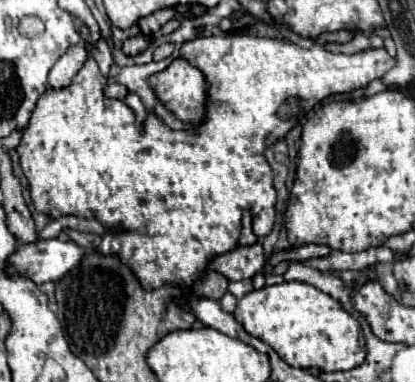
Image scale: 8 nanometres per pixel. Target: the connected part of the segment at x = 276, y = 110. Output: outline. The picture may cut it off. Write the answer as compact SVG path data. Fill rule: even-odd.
M339 30L339 32L329 32L329 34L321 34L321 44L315 42L313 48L301 48L293 42L287 40L279 40L279 38L259 38L253 34L229 34L229 36L211 36L211 38L195 38L187 44L181 46L181 56L191 64L197 66L207 82L211 84L209 88L209 100L207 100L207 116L205 120L197 126L195 130L189 132L175 132L169 126L157 126L157 116L149 116L143 130L139 132L139 128L135 126L135 114L133 110L125 108L123 100L113 100L105 96L105 86L107 86L107 78L99 72L97 64L93 58L87 60L87 64L79 70L79 74L73 78L73 82L67 88L61 90L47 90L39 102L37 108L31 114L31 122L29 126L23 130L21 142L17 146L17 154L19 154L19 164L21 170L29 182L29 192L31 192L31 202L35 206L35 210L39 210L45 216L53 216L53 218L61 218L61 216L77 216L77 218L97 218L101 224L105 224L107 228L123 228L123 234L119 234L119 230L113 230L113 234L103 236L103 242L99 246L101 252L117 252L121 256L121 260L125 260L125 264L129 264L133 268L133 274L141 280L143 288L161 288L161 284L193 284L193 280L197 276L201 276L201 272L205 270L205 260L209 260L209 256L215 254L225 254L229 250L233 250L237 246L237 240L241 236L241 216L243 210L249 208L253 212L253 232L255 236L267 236L273 228L275 222L275 188L273 188L273 172L267 164L267 160L263 158L263 150L267 146L271 146L273 142L277 142L279 138L283 138L295 124L299 116L305 116L315 104L319 104L323 98L331 96L331 94L343 94L343 92L353 92L359 88L365 88L371 80L381 78L389 68L393 68L395 60L385 52L385 48L367 48L361 50L357 54L331 54L323 48L325 42L349 42L353 38L353 32L349 30Z

